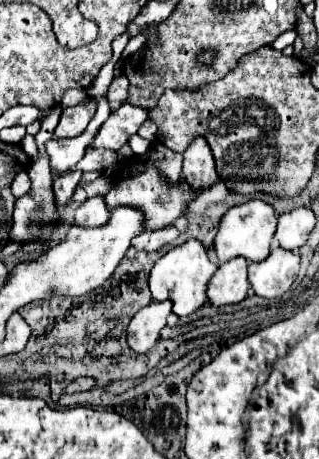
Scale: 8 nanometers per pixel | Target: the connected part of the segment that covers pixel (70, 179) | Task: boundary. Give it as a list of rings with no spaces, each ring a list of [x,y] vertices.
[[[71,172],[65,176],[59,176],[53,180],[53,190],[55,190],[55,206],[63,206],[71,200],[75,188],[81,182],[81,172]]]

